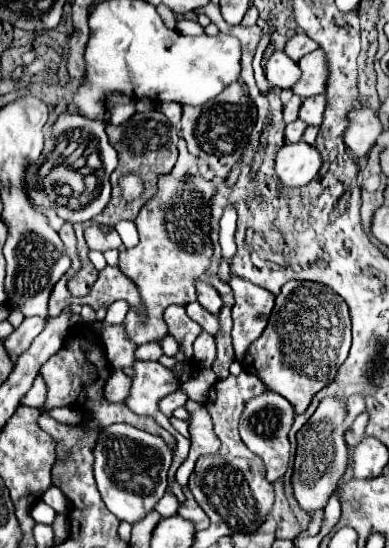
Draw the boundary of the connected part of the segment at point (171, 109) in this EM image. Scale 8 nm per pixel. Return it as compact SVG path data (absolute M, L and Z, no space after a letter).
M163 102L159 106L159 110L171 120L171 124L179 126L179 120L181 120L181 104L177 104L177 102Z

